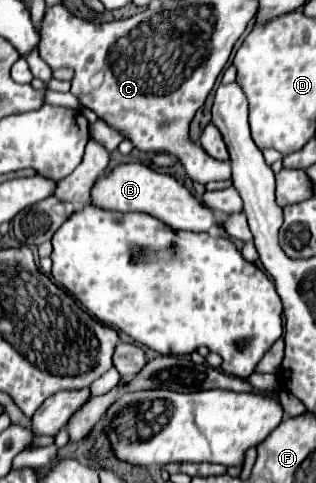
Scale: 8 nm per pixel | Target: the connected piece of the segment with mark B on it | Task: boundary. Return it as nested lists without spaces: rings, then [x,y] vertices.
[[[118,164],[112,172],[100,176],[94,182],[90,196],[92,204],[98,208],[116,212],[144,212],[156,216],[174,230],[208,232],[212,226],[220,226],[212,210],[208,210],[202,202],[198,202],[180,182],[176,182],[170,174],[154,172],[146,164]]]

